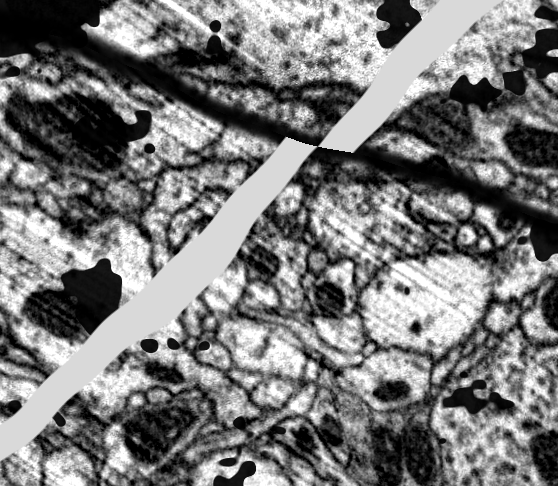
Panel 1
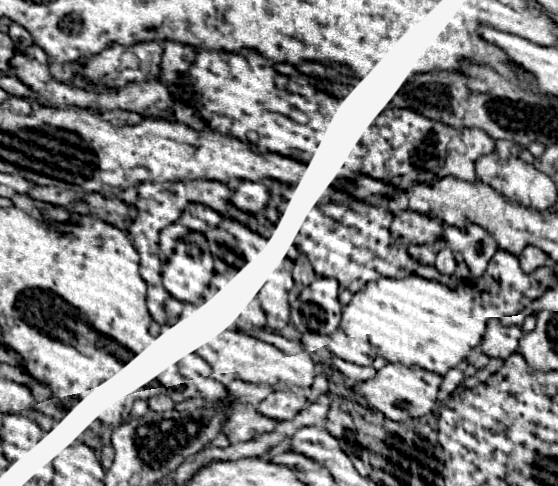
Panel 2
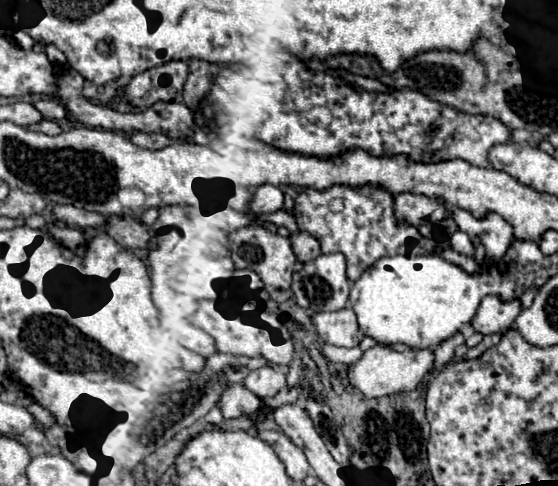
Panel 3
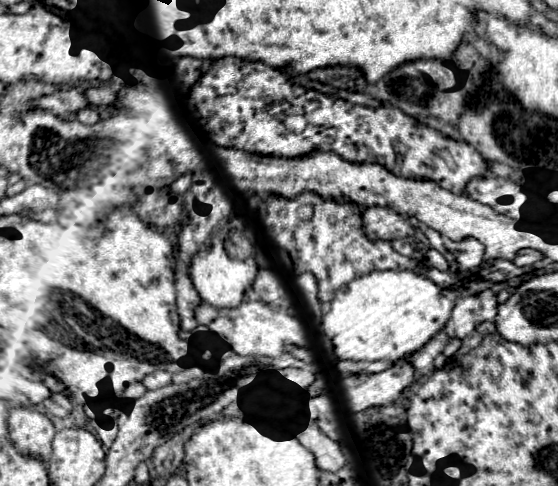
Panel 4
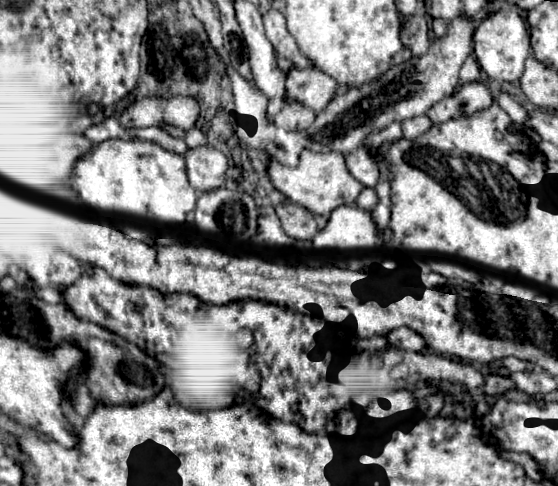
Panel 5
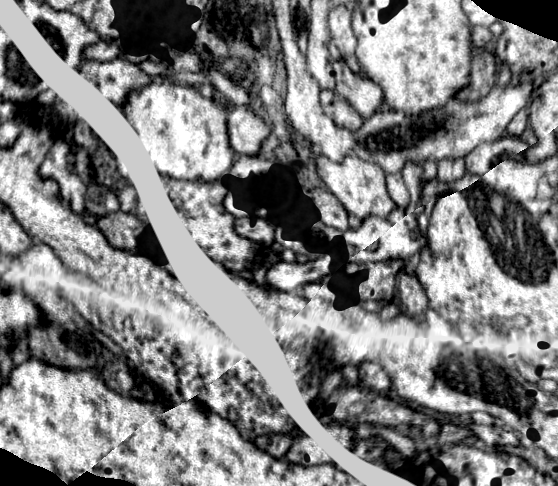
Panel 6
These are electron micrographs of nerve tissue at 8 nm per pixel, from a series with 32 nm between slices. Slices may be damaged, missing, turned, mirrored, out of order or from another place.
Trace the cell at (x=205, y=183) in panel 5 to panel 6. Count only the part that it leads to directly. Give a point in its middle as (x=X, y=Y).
(x=245, y=130)

